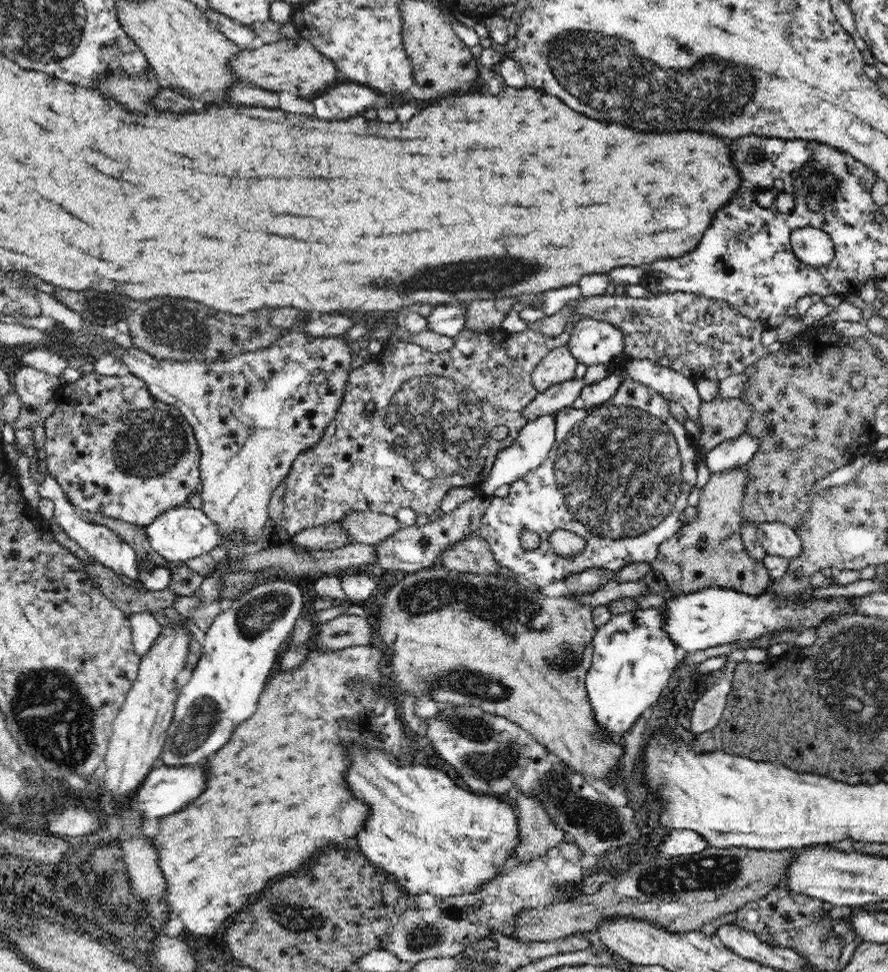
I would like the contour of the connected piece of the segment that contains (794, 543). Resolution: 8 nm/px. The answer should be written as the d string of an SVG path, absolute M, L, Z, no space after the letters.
M780 522L756 524L756 538L767 554L792 559L801 551L801 540L796 530Z

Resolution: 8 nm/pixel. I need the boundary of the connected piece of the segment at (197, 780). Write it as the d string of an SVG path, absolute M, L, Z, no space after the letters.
M159 764L151 770L139 789L135 790L135 797L131 798L131 802L135 802L135 806L139 806L140 814L143 814L146 820L162 818L162 816L174 814L176 810L182 810L196 796L200 796L204 788L206 788L206 772L202 766L198 766L198 764L194 764L194 766Z

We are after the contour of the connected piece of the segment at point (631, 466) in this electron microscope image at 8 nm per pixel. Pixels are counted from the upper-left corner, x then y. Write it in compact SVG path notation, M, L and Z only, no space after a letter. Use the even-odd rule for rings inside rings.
M626 381L622 383L612 399L593 406L592 408L575 409L570 406L563 408L561 411L557 411L555 414L555 443L554 446L552 446L552 450L548 453L548 458L546 458L538 468L527 472L521 478L520 483L512 483L509 488L509 493L505 497L492 497L490 506L481 518L477 534L482 538L485 544L487 544L488 550L490 550L490 556L493 556L501 566L506 566L506 568L512 570L512 572L529 586L534 585L538 587L548 586L548 584L552 584L557 580L567 582L566 577L571 576L572 573L579 573L587 568L602 568L614 572L623 568L624 565L630 565L632 563L645 562L650 564L656 558L658 546L683 528L682 521L678 520L678 516L680 516L680 512L688 506L688 492L693 490L696 485L696 458L698 458L696 454L698 454L698 452L696 452L694 448L690 448L684 425L670 414L666 398L654 391L654 389L638 381ZM556 528L571 530L578 536L583 536L587 543L584 545L584 548L575 555L567 557L558 555L558 553L548 545L548 538L550 538L552 530L556 530ZM524 530L532 530L532 532L536 532L536 534L540 536L541 539L538 548L527 550L522 547L520 536L522 536Z

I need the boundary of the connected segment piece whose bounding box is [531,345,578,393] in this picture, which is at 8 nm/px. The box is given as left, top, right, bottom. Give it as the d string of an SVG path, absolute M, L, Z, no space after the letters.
M567 345L554 348L535 366L531 381L534 382L538 392L544 392L554 384L574 379L577 364Z

